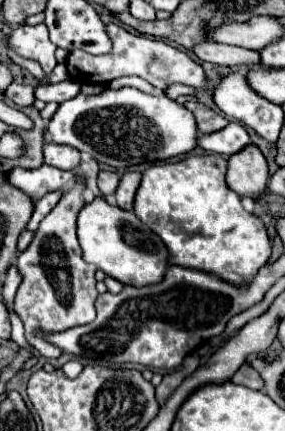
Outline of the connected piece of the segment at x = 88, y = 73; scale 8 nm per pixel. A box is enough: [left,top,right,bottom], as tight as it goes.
[66,23,208,89]

